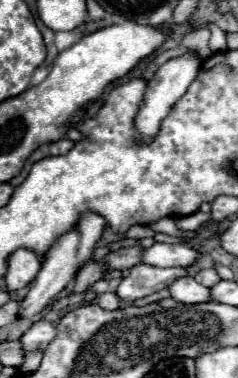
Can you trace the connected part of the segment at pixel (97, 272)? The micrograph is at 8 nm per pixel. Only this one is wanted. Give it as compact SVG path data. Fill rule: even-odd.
M92 261L84 265L84 269L80 269L80 273L76 275L76 285L72 293L86 293L88 287L92 287L98 279L102 279L102 265L96 265Z

